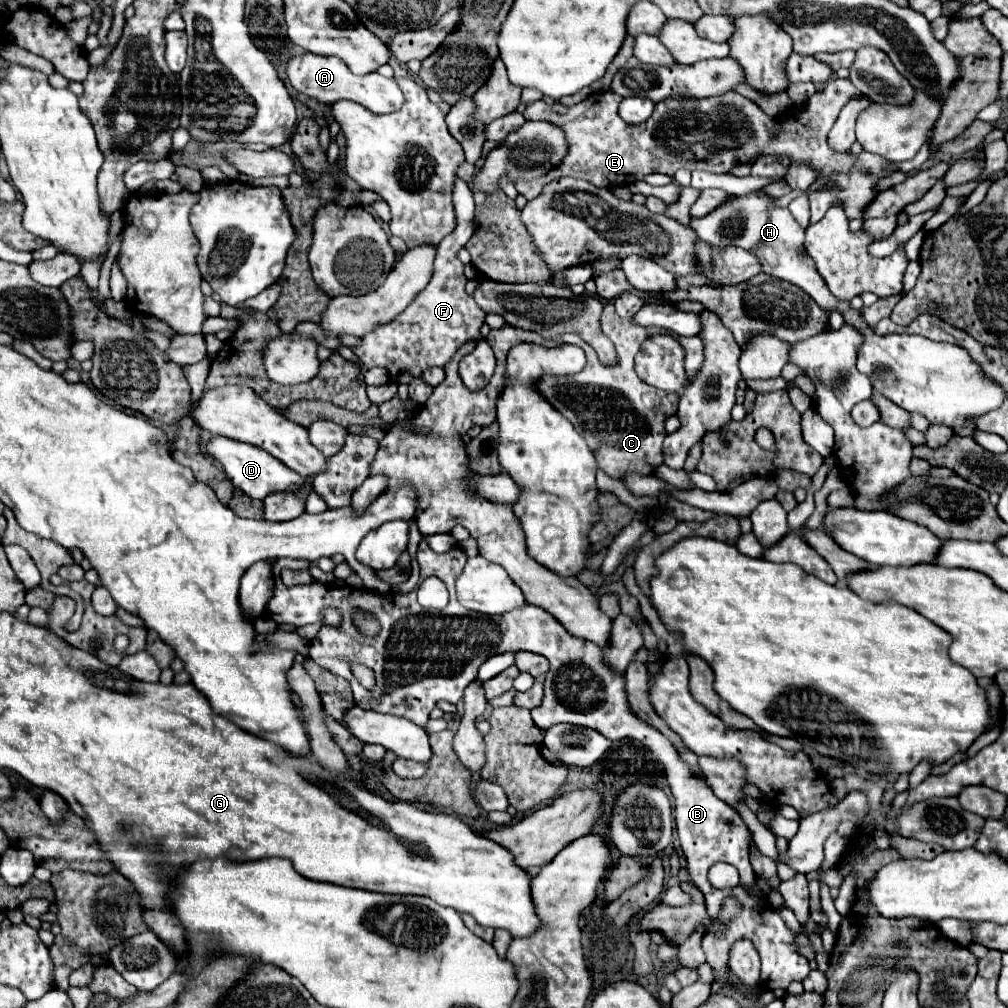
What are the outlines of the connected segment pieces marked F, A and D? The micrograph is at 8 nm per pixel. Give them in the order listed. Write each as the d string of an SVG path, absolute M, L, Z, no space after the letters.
M457 180L455 184L453 204L455 204L459 224L455 232L445 236L445 240L441 240L437 248L431 282L425 286L421 294L417 294L417 298L399 316L395 316L389 324L377 326L373 332L369 332L369 336L363 336L363 346L353 350L367 366L367 348L373 348L371 354L375 354L375 358L371 356L371 362L375 360L375 364L387 368L389 380L397 384L409 384L413 378L419 378L425 368L445 366L459 350L459 346L469 340L473 340L476 346L459 364L459 374L465 380L467 388L483 388L494 374L496 359L493 350L481 336L485 314L475 304L473 296L465 292L467 278L463 274L463 264L457 258L457 252L467 244L467 240L473 234L473 224L469 220L475 214L473 194L469 192L463 180Z
M305 52L287 62L287 76L295 90L299 90L311 98L317 98L325 104L333 104L337 100L351 100L355 104L365 106L367 110L371 110L375 114L391 114L391 112L401 110L401 106L405 102L403 92L395 78L383 78L377 72L371 72L365 76L355 76L347 68L347 64L337 56L317 56L317 54Z
M215 436L207 444L207 450L223 466L233 486L239 488L249 498L263 500L269 492L293 492L303 486L303 480L301 476L297 476L297 472L293 472L291 468L285 468L285 464L277 462L277 458L265 454L261 448L253 448L251 444L241 444L237 440L225 440L223 436Z

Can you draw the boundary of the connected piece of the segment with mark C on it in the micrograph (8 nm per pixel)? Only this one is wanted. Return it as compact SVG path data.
M611 302L605 304L603 316L601 316L601 328L611 338L611 342L617 348L619 364L613 368L605 368L599 360L593 348L585 344L577 334L563 334L553 338L553 346L563 344L575 344L583 348L587 356L587 364L581 372L571 376L547 376L539 378L535 384L539 394L555 408L559 410L573 428L585 438L589 448L593 450L599 468L619 480L629 472L639 472L641 476L655 472L663 464L663 452L661 444L667 436L665 432L665 420L669 416L677 414L677 392L663 392L653 390L645 382L639 380L633 368L633 358L641 348L641 342L649 336L661 332L659 328L645 328L635 324L631 318L617 316Z

